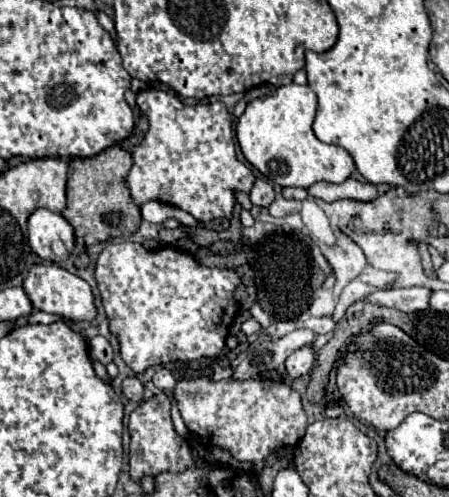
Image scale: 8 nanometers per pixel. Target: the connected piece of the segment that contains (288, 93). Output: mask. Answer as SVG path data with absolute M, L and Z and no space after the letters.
M297 83L283 85L275 93L251 101L247 105L245 113L237 121L237 141L239 141L239 147L245 155L245 159L279 187L303 187L303 189L307 189L319 181L343 183L345 179L349 179L351 173L355 171L355 163L343 147L325 145L315 137L315 133L313 133L315 109L317 109L317 95L313 93L313 89L309 85L297 85Z

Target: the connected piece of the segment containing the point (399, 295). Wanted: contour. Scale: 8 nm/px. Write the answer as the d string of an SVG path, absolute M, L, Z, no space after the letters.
M397 287L391 291L375 291L367 297L367 301L379 301L385 307L395 307L403 313L419 313L429 309L431 291L425 287Z

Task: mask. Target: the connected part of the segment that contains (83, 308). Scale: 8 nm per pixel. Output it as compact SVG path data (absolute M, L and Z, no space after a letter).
M43 263L31 265L31 269L23 281L23 289L33 303L33 309L37 309L37 311L55 313L55 315L61 315L61 317L73 319L73 321L91 321L95 317L91 287L87 285L87 281L69 273L63 267L43 265Z

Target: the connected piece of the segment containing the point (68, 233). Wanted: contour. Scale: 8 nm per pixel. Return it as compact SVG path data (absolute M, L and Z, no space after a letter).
M35 209L27 221L29 245L45 261L65 261L75 245L73 227L63 215L49 209Z

